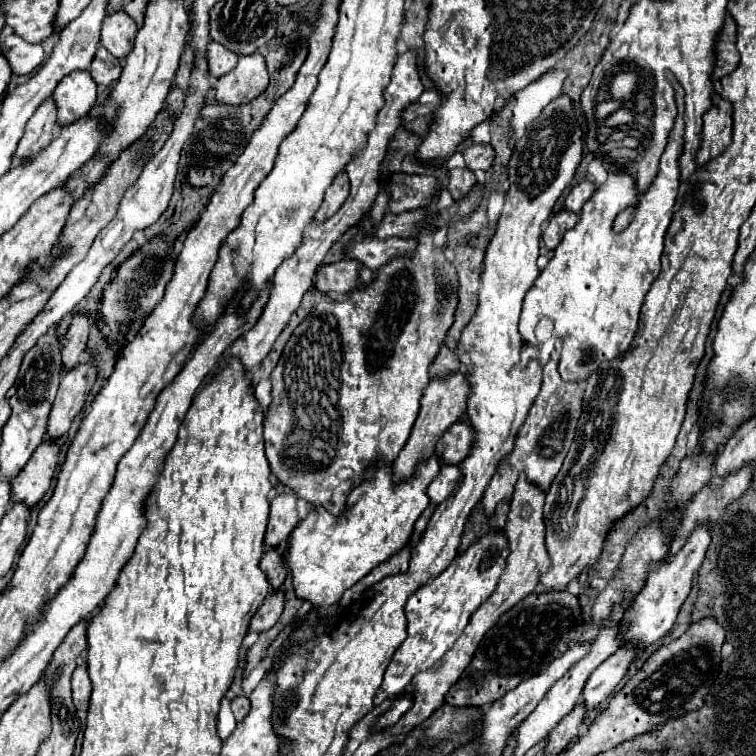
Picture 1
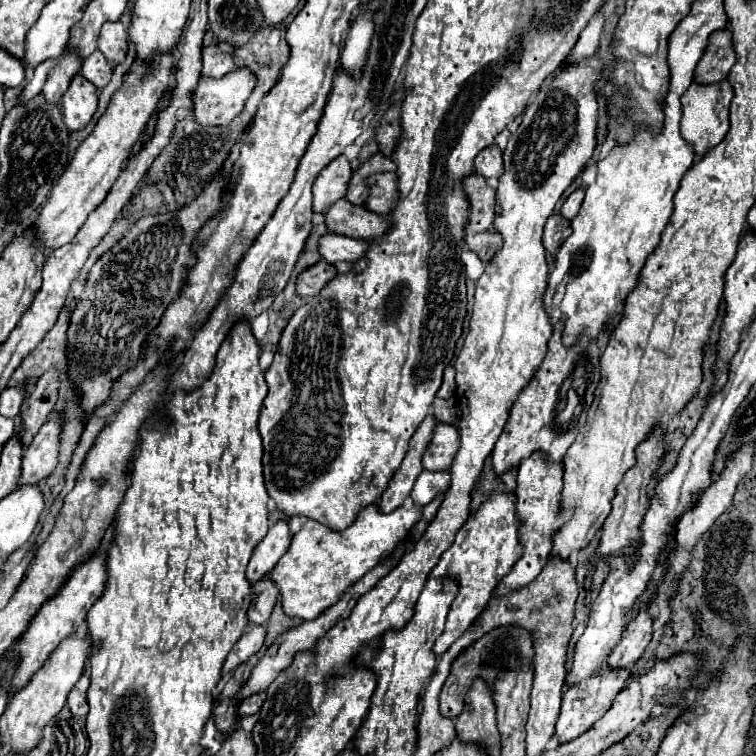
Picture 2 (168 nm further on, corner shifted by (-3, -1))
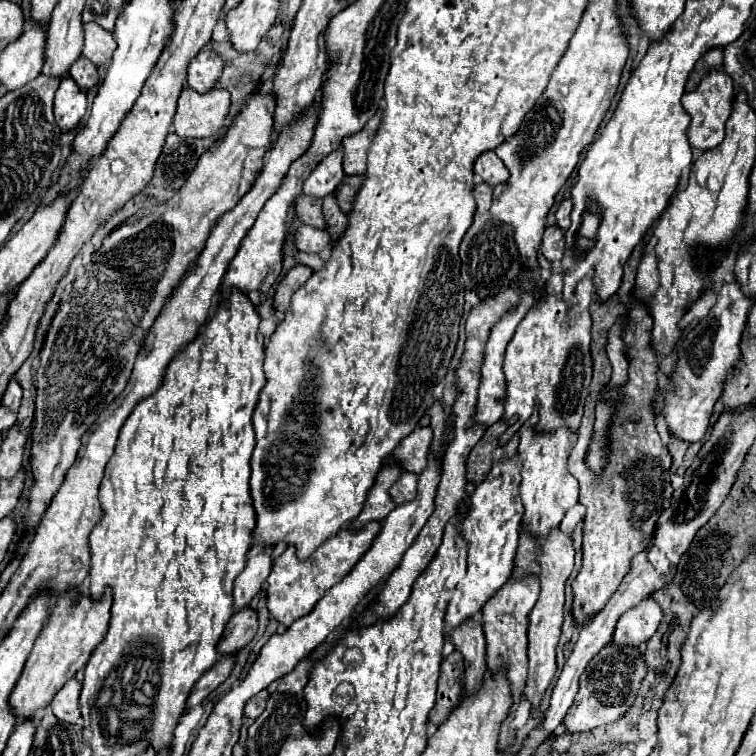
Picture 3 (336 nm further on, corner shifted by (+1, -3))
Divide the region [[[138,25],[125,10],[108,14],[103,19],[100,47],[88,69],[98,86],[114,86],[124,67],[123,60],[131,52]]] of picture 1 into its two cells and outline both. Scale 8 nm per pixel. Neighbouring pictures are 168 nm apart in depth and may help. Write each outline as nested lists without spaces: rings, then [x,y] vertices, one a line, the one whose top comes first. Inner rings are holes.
[[[125,10],[108,14],[103,19],[100,46],[107,49],[111,55],[124,60],[131,52],[138,25]]]
[[[102,46],[97,48],[95,58],[88,69],[98,86],[114,86],[123,70],[124,64],[118,57],[111,55],[107,49]]]

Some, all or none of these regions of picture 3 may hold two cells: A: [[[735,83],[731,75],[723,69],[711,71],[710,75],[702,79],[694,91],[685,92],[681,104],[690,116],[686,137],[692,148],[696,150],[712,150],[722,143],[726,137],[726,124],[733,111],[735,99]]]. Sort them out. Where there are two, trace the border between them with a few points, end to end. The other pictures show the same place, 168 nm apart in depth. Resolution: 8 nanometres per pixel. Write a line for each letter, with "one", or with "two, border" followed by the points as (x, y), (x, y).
A: one

